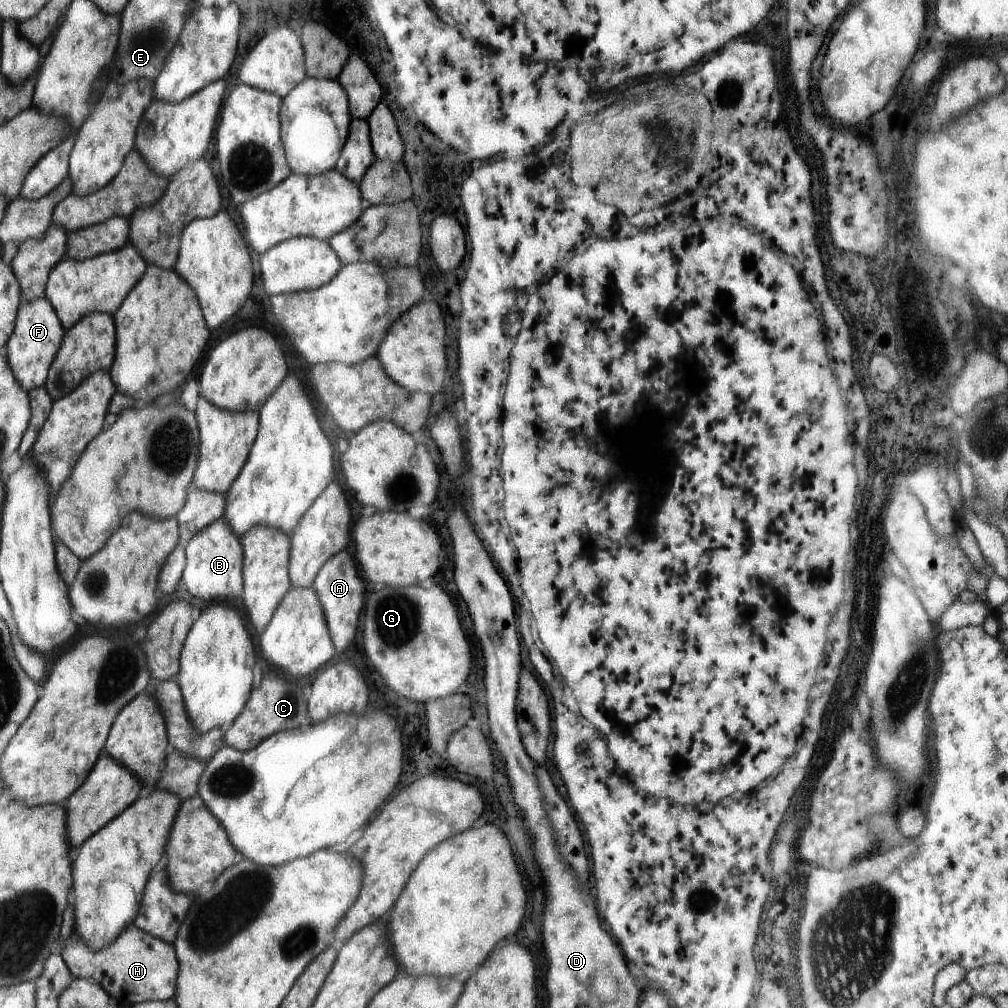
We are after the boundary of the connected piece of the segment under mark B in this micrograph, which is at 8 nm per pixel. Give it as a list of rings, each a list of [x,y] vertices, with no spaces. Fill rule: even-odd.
[[[222,516],[202,529],[185,546],[185,569],[181,579],[186,591],[204,602],[234,602],[243,595],[243,546]]]

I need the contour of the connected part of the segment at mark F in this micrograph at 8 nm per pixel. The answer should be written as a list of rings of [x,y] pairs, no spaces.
[[[45,296],[36,301],[25,303],[21,307],[15,332],[7,344],[7,361],[24,390],[30,392],[44,387],[50,365],[62,344],[64,333],[65,328],[60,322],[58,312]]]

